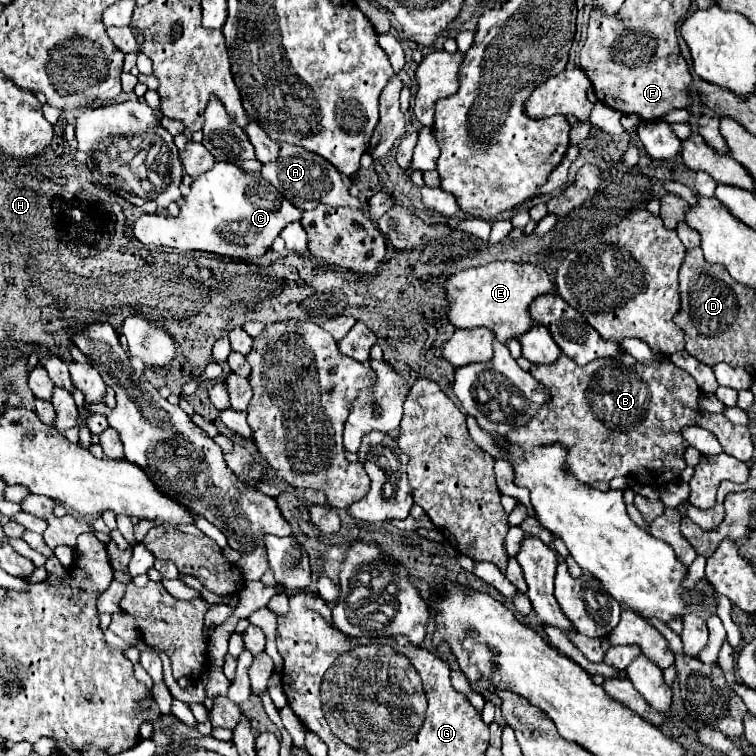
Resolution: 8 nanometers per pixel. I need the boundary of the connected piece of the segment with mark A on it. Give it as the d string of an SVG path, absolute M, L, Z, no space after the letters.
M279 144L279 158L261 168L261 176L269 180L283 198L287 198L299 210L313 210L319 204L327 206L353 206L353 198L347 192L343 176L325 158L315 152L307 152L301 146Z

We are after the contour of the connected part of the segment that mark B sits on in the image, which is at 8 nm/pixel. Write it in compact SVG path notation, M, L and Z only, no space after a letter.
M561 354L551 364L533 364L529 374L549 390L551 400L543 404L541 410L525 426L511 430L507 440L527 450L551 442L563 442L567 446L567 464L581 482L611 482L615 476L625 476L633 478L639 484L661 488L663 484L679 480L681 472L687 466L683 458L687 442L681 436L685 426L701 426L713 432L721 442L723 452L735 456L737 460L749 462L753 456L753 442L747 426L735 426L723 414L711 414L699 408L697 402L687 402L699 400L701 390L695 378L677 368L667 356L661 356L659 366L641 364L629 354L625 354L625 358L601 358L589 362L587 366L577 366L573 360Z

